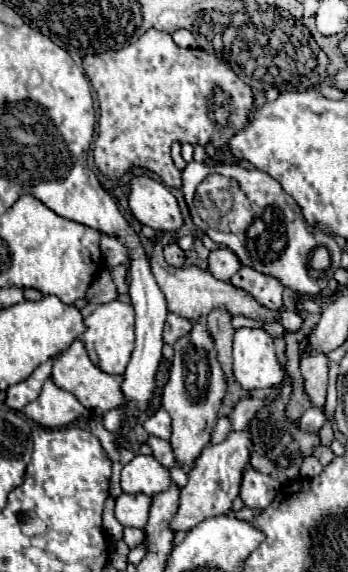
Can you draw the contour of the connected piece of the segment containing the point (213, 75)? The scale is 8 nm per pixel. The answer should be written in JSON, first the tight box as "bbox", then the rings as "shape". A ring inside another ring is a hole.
{"bbox":[84,28,254,188],"shape":[[[150,28],[144,36],[140,36],[134,44],[118,50],[104,52],[96,56],[84,58],[84,70],[96,88],[100,102],[100,118],[98,118],[98,138],[94,142],[94,162],[98,170],[110,178],[120,180],[130,168],[144,168],[160,176],[160,180],[170,188],[182,186],[182,172],[174,166],[170,156],[172,142],[190,142],[190,144],[212,144],[216,150],[228,150],[232,136],[236,136],[248,124],[248,118],[254,110],[254,98],[248,84],[244,84],[230,68],[216,60],[214,54],[208,54],[200,48],[180,48],[168,32]],[[212,86],[220,86],[226,94],[232,96],[232,118],[226,128],[216,128],[208,118],[208,96]]]}

